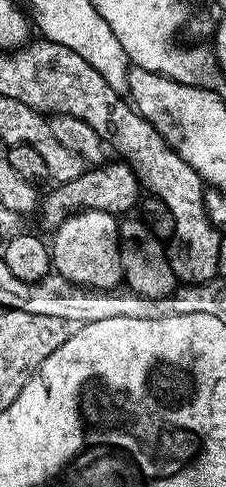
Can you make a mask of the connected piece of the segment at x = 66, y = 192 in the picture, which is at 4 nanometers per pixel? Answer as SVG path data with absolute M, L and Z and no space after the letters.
M120 159L86 168L79 179L71 179L71 183L63 183L53 187L49 194L39 201L39 218L49 231L55 230L69 218L72 213L82 213L85 209L107 211L114 215L129 215L138 208L143 197L143 186L135 171Z

